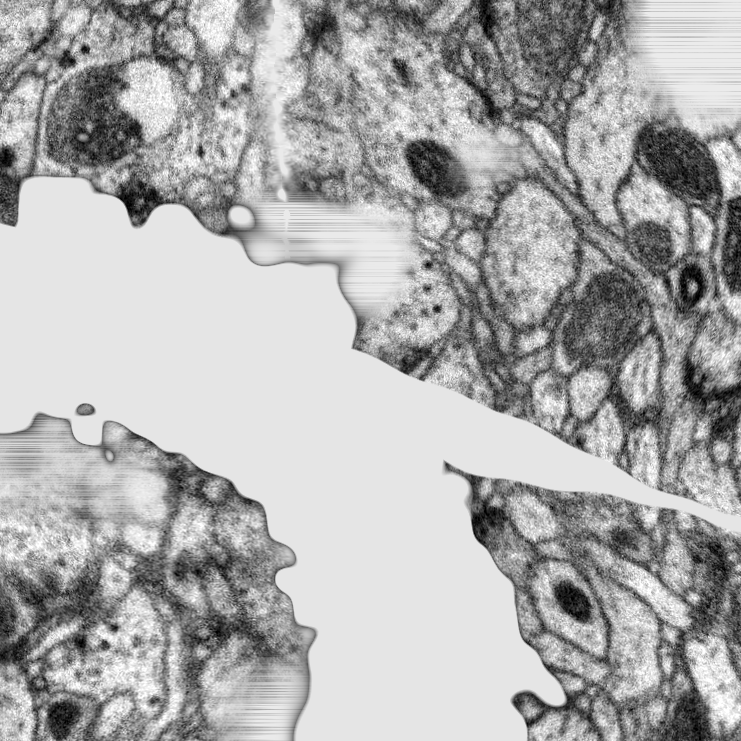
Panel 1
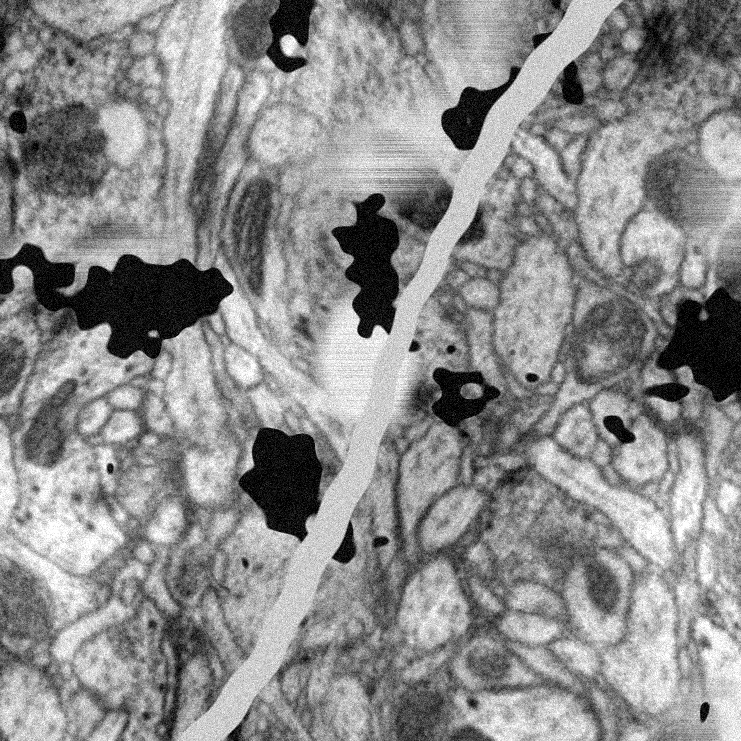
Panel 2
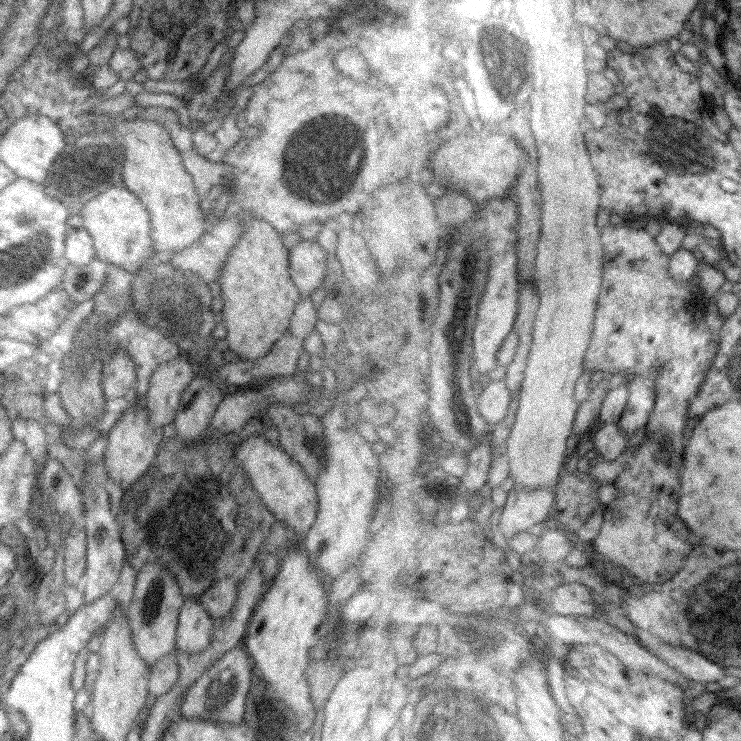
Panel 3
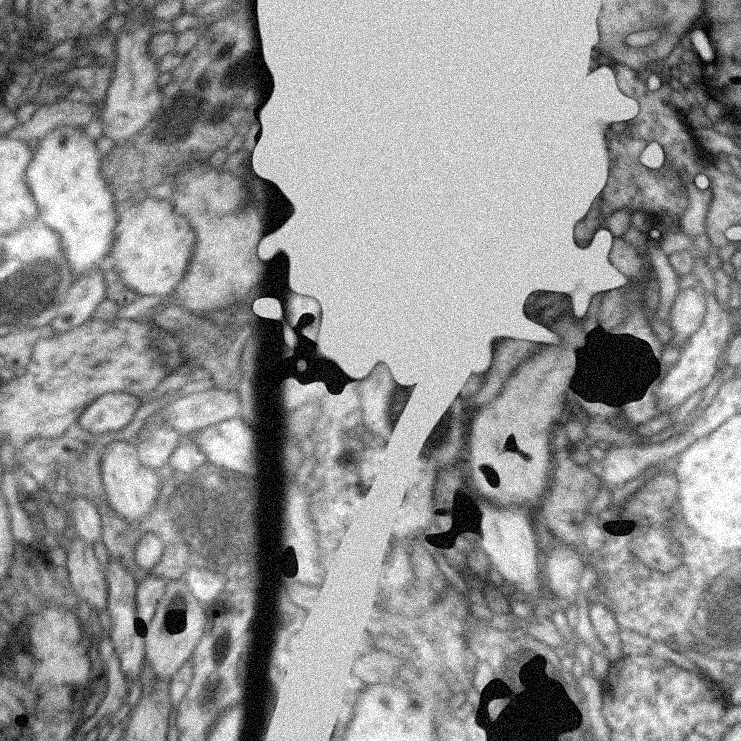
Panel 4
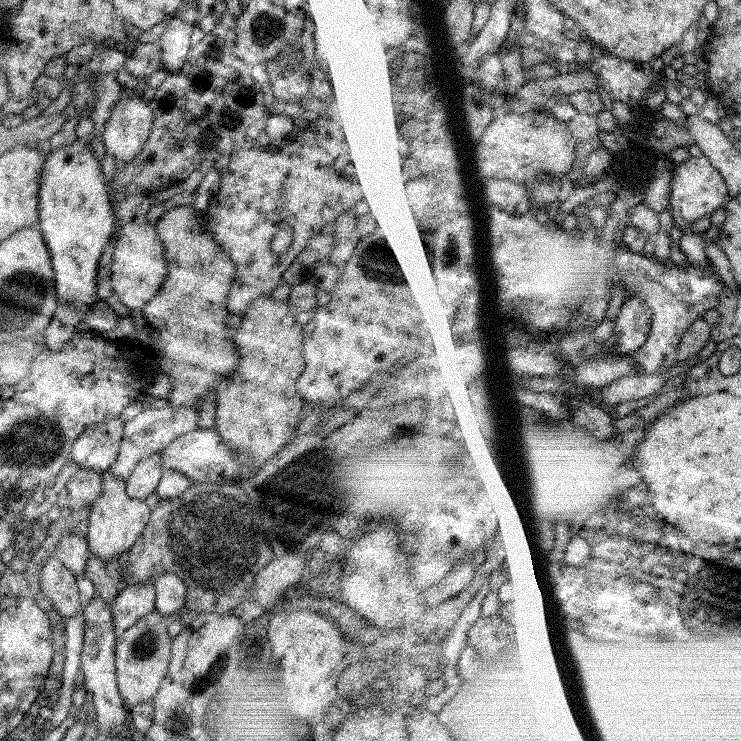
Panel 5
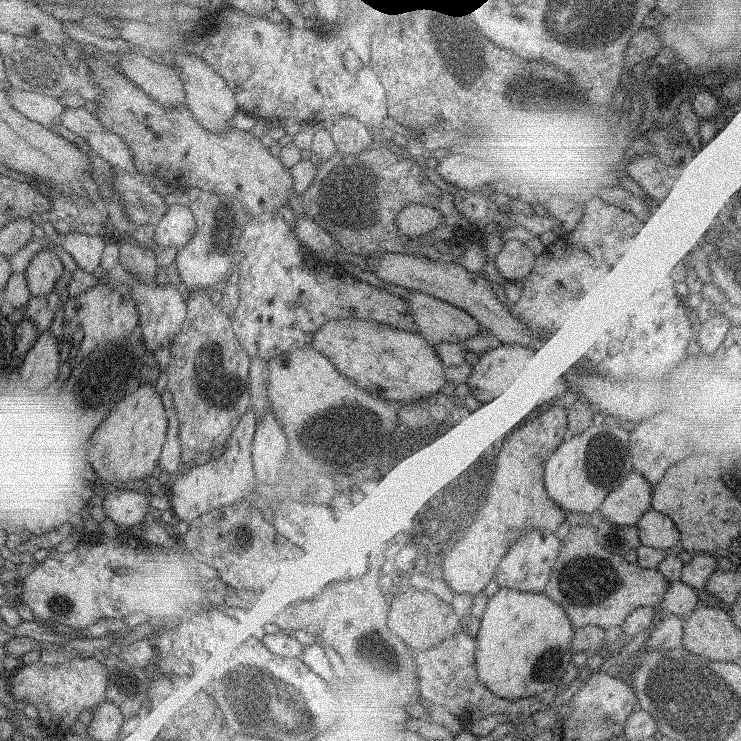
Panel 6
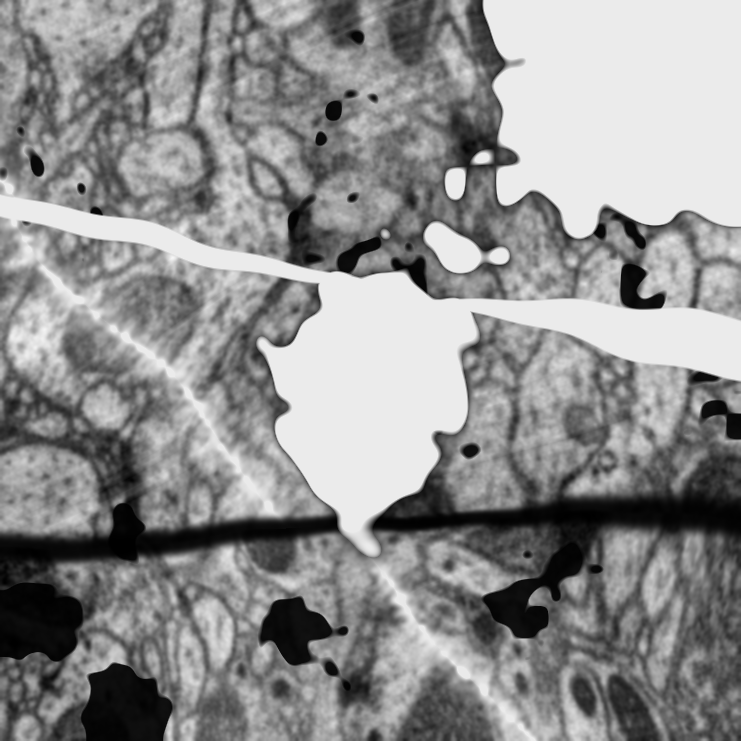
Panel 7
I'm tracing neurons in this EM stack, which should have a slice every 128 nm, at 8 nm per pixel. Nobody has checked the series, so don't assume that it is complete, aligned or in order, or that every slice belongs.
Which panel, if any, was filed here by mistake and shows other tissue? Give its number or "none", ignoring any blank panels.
6

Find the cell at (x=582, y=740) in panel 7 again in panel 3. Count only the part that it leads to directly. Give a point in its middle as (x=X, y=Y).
(x=155, y=605)

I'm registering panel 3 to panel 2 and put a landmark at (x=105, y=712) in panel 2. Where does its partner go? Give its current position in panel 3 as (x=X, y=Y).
(x=646, y=723)

